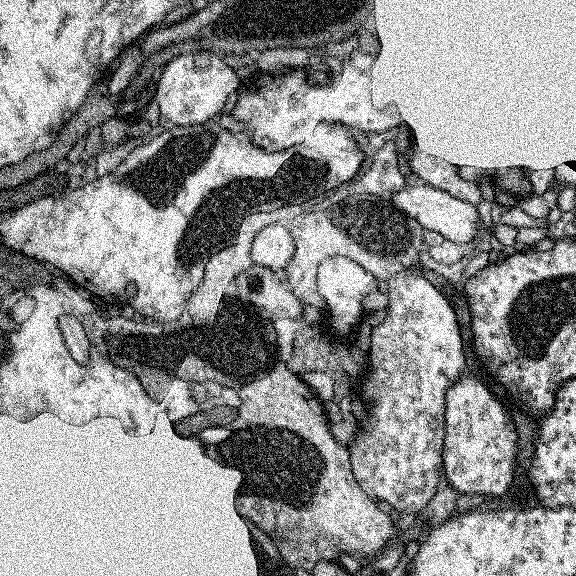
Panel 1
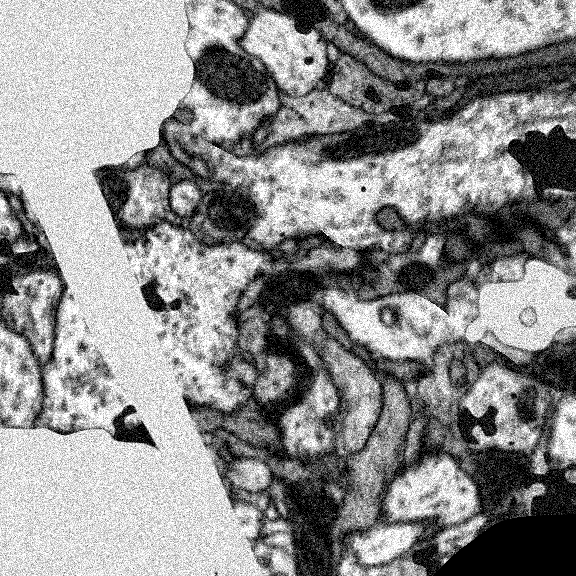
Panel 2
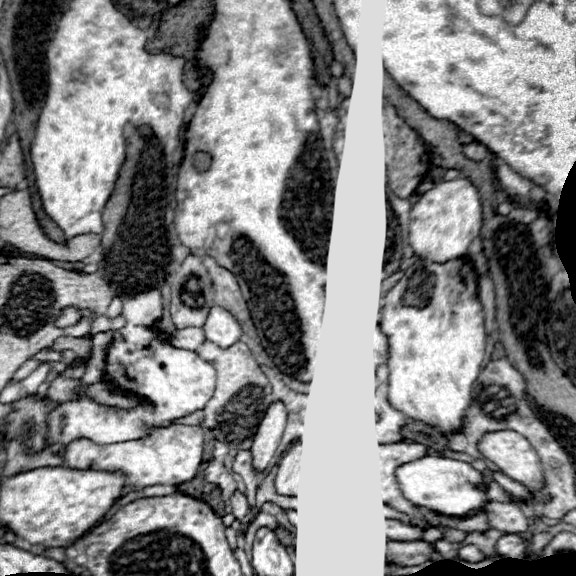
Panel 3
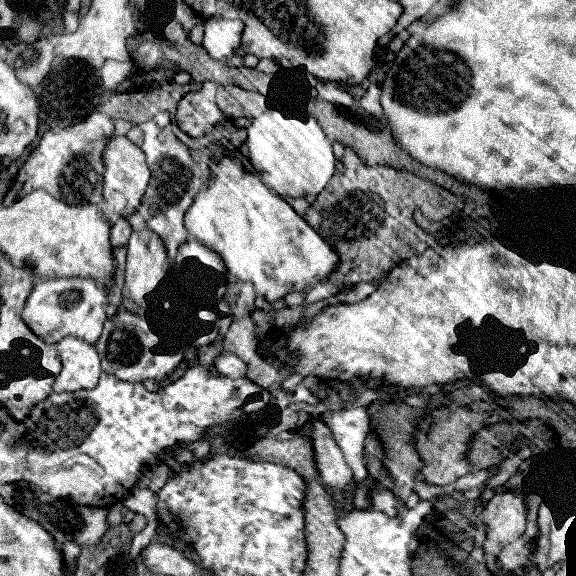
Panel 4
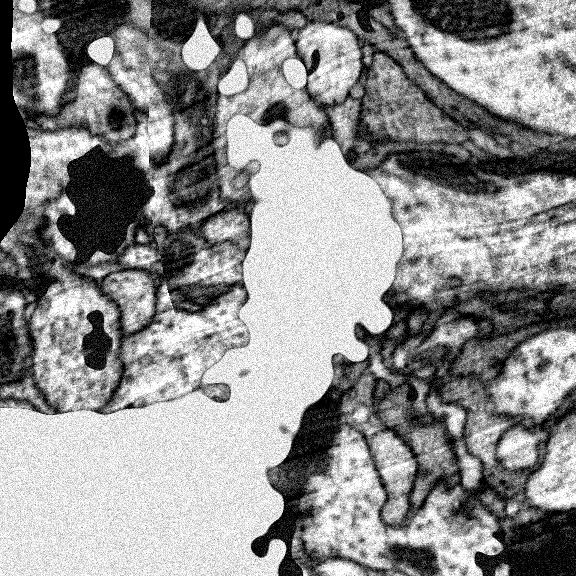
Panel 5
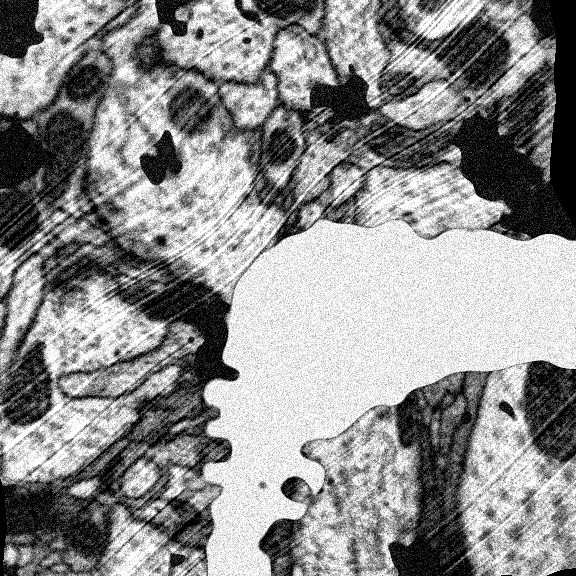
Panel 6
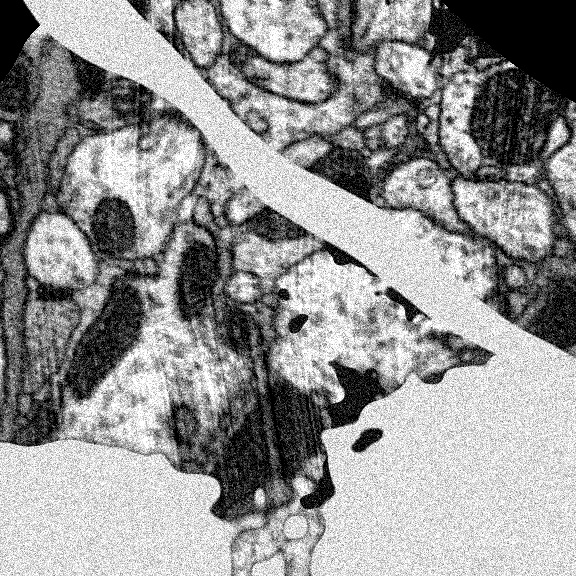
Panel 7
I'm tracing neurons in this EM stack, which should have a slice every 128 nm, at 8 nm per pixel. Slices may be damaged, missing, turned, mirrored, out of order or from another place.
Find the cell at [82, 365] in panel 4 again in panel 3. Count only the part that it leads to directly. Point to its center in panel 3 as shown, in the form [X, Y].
[172, 456]

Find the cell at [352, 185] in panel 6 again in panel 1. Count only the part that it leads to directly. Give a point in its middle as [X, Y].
[436, 209]

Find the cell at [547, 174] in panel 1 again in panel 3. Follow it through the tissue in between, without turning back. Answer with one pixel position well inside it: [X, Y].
[417, 552]

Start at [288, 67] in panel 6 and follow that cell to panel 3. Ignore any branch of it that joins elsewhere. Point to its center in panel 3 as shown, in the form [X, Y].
[274, 564]

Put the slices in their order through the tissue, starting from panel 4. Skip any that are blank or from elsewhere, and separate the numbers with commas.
4, 6, 5, 2, 7, 3, 1

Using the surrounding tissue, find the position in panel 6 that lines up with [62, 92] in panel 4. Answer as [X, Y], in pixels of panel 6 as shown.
[480, 47]

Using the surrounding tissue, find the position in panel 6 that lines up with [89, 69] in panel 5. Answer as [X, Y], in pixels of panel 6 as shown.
[428, 62]

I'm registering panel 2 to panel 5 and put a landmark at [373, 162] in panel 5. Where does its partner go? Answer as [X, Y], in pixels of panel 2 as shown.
[330, 154]

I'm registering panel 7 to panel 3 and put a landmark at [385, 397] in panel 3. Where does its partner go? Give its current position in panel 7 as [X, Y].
[204, 168]

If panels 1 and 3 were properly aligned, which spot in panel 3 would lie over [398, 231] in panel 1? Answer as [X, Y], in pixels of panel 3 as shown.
[239, 433]

